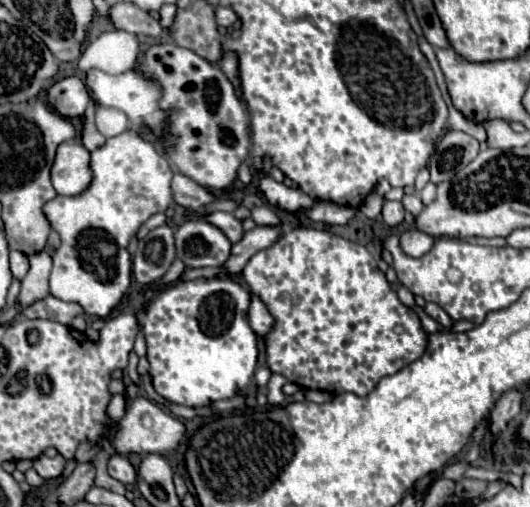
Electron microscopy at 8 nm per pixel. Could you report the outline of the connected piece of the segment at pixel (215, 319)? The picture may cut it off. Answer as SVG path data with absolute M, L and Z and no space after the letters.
M230 277L174 281L158 291L136 315L148 345L146 359L150 361L150 377L156 393L168 401L196 409L220 399L230 399L240 389L246 389L252 383L258 363L258 341L248 323L250 301L250 293Z

